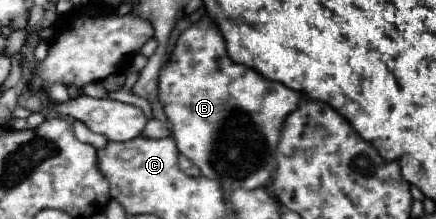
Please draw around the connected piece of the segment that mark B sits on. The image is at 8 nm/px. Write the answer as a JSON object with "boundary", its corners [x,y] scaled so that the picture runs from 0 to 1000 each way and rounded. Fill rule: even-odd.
{"boundary":[[[463,82],[408,164],[394,247],[362,347],[362,457],[376,484],[413,703],[440,731],[463,804],[500,822],[514,868],[583,868],[619,840],[633,785],[628,694],[647,557],[670,502],[679,502],[688,447],[688,420],[674,420],[642,374],[615,374],[587,320],[532,283],[518,247],[514,174],[482,82]]]}

